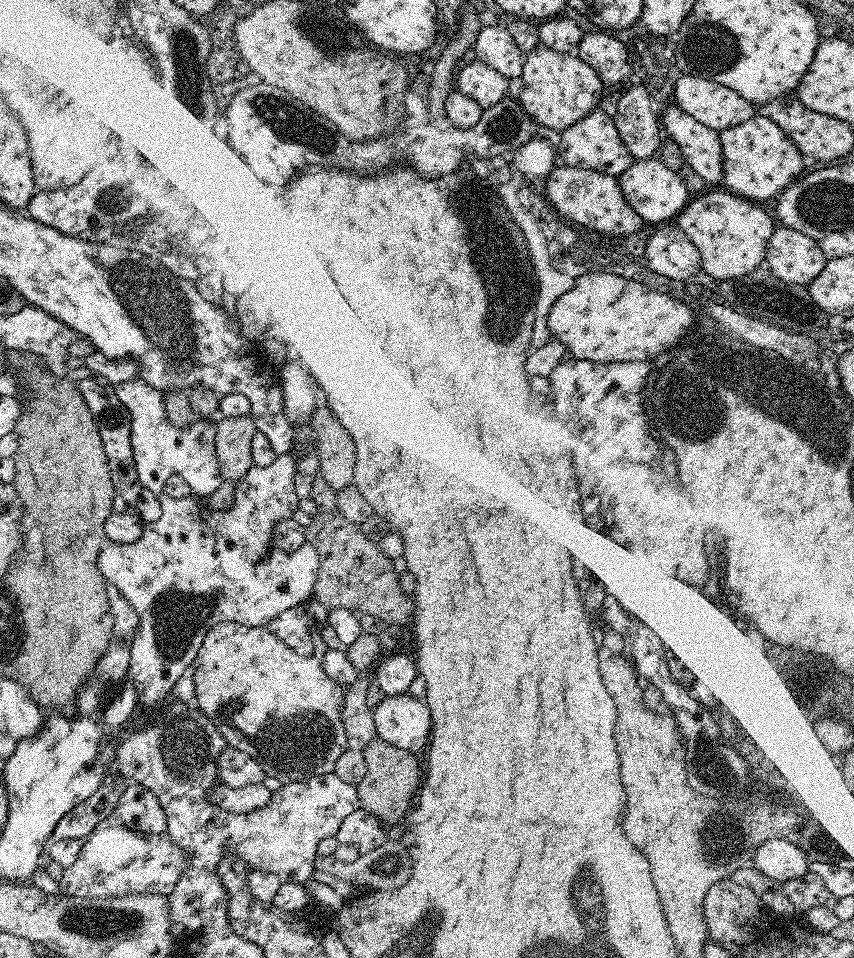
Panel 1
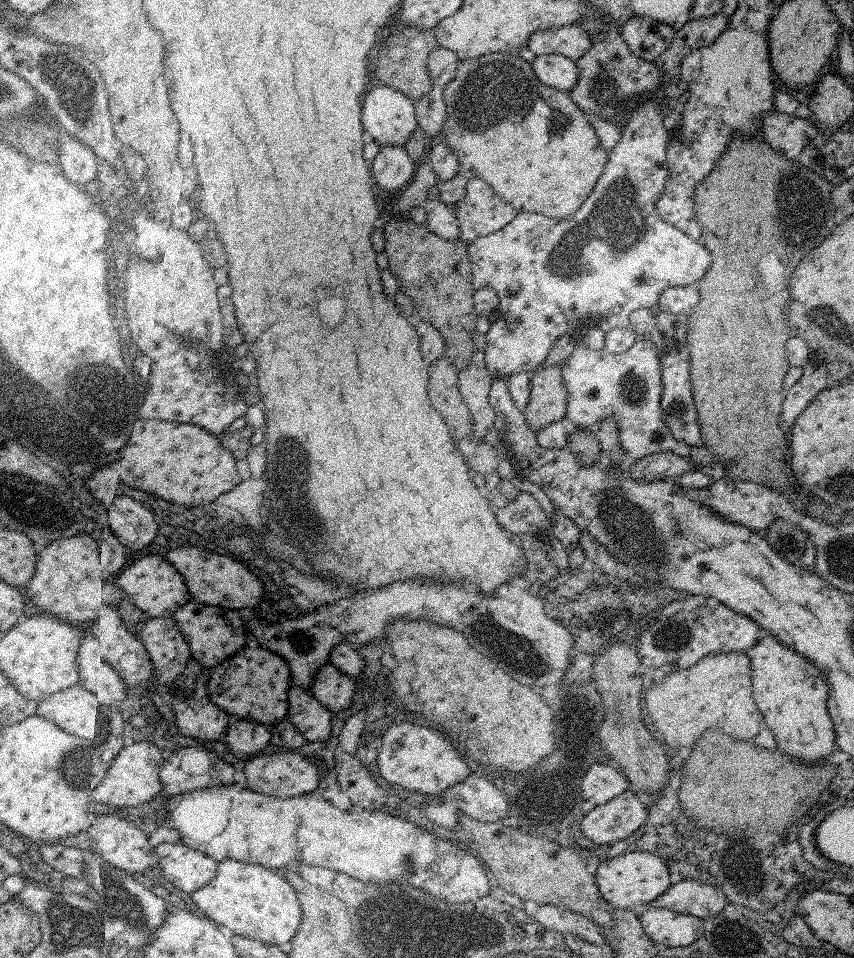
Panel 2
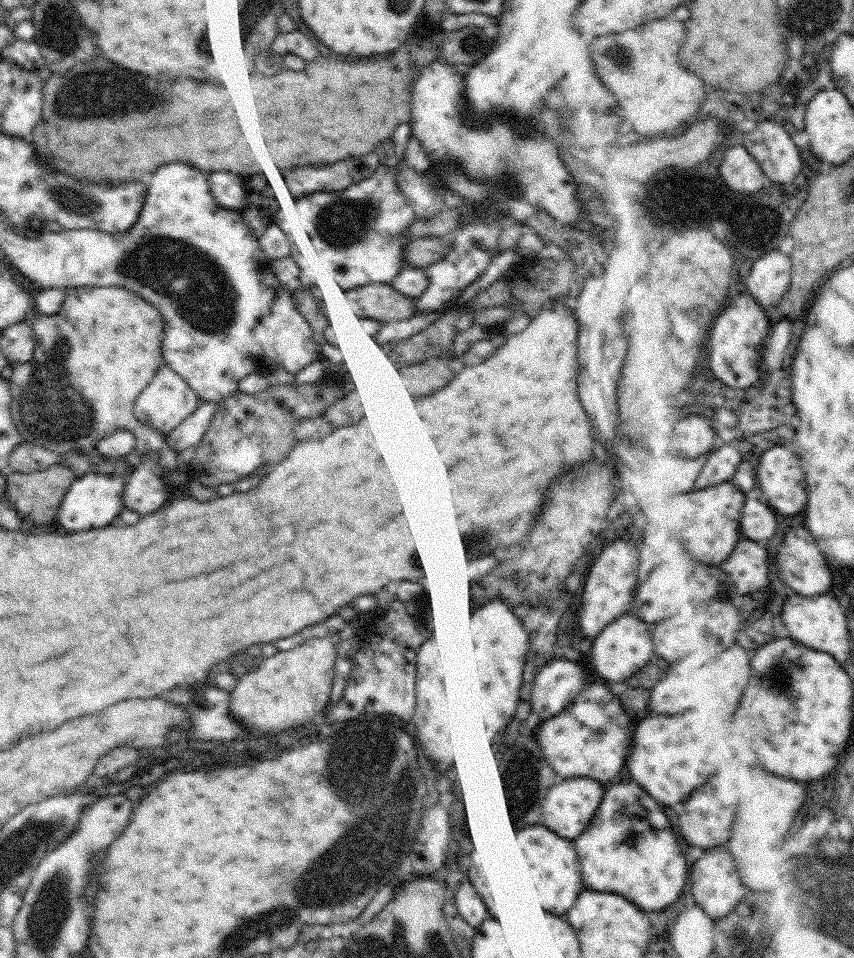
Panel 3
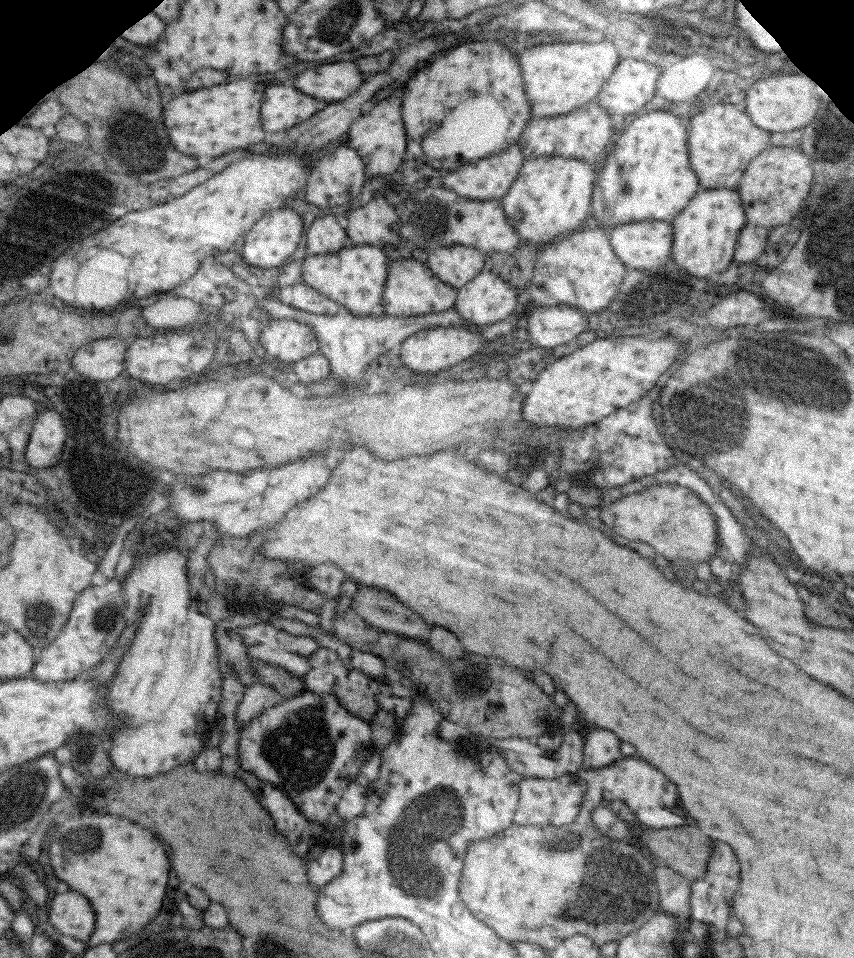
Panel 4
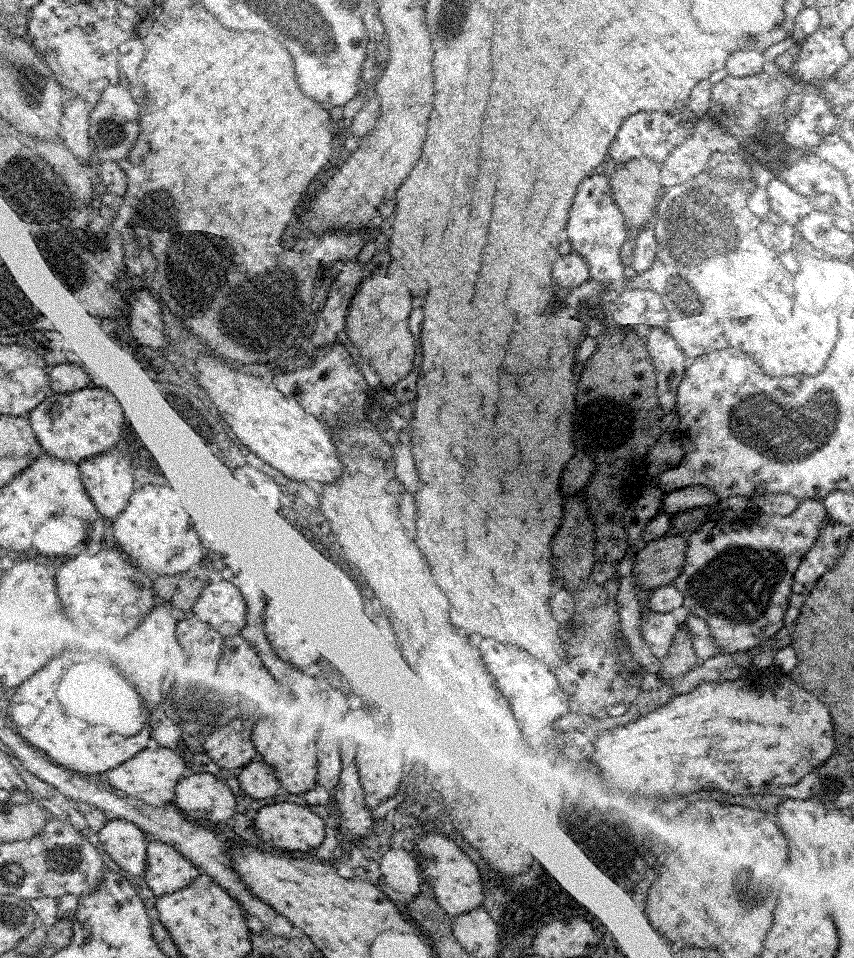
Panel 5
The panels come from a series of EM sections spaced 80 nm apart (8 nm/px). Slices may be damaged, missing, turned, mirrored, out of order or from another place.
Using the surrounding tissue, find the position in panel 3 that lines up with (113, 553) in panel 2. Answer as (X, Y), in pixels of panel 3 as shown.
(592, 704)

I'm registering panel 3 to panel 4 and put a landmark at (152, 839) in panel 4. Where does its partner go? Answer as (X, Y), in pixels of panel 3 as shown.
(364, 52)

